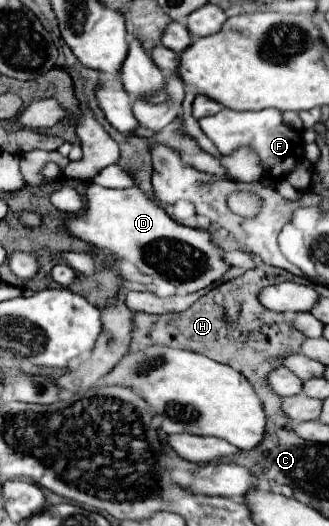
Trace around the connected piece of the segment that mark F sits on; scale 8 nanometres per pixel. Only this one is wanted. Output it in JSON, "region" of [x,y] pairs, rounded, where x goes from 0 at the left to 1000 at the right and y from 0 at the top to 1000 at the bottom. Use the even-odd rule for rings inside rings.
{"region":[[[675,207],[663,219],[638,219],[602,230],[620,257],[663,279],[675,295],[705,295],[729,279],[754,279],[784,291],[790,314],[809,337],[863,340],[894,325],[906,306],[924,298],[918,257],[863,234],[857,215],[845,207],[796,207],[796,211],[705,211]]]}

